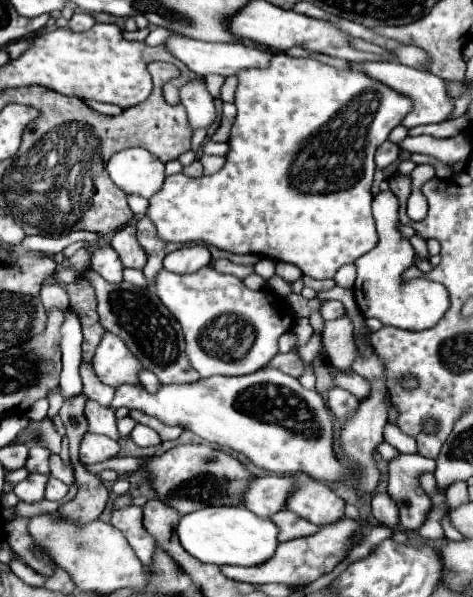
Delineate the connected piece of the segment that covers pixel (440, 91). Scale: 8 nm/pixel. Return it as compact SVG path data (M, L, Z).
M359 62L359 64L351 64L351 68L353 66L359 68L361 72L365 72L371 80L377 80L377 82L389 86L391 90L411 98L413 110L401 120L401 124L405 128L413 128L413 126L419 126L419 124L437 124L437 122L449 120L453 104L451 104L449 94L447 94L447 84L445 84L445 80L431 74L429 70L417 70L417 68L411 68L411 66L399 64L399 62Z

